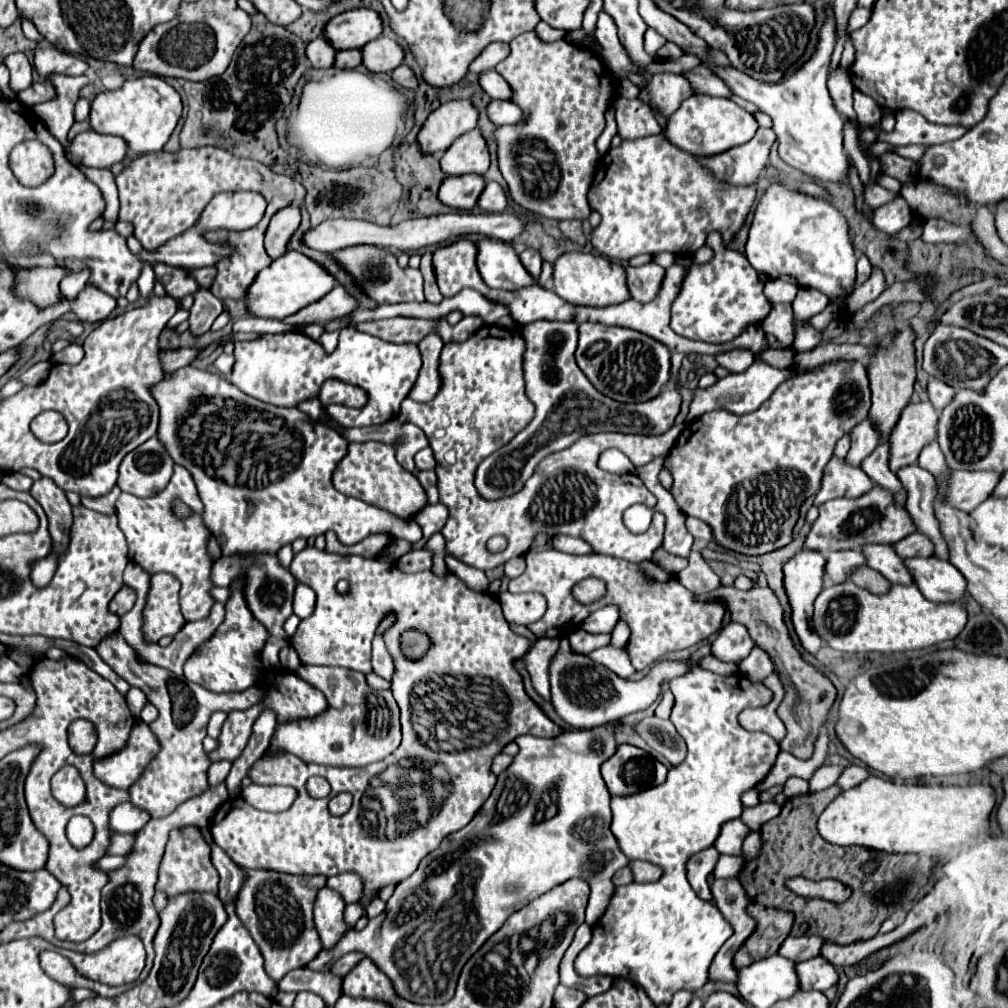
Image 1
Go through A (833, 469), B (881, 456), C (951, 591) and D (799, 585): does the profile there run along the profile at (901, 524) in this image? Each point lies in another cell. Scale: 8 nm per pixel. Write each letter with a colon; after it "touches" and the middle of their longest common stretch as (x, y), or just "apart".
A: touches (848, 497)
B: touches (890, 493)
C: apart
D: touches (815, 550)

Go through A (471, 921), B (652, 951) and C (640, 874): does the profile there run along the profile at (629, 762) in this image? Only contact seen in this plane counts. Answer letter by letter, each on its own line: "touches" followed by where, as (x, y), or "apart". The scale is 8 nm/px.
A: touches (601, 774)
B: touches (642, 789)
C: apart

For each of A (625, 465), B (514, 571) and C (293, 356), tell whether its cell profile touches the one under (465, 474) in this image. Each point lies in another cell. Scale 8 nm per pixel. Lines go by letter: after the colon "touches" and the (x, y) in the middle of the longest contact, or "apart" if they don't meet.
A: touches (613, 472)
B: touches (514, 557)
C: touches (400, 407)

